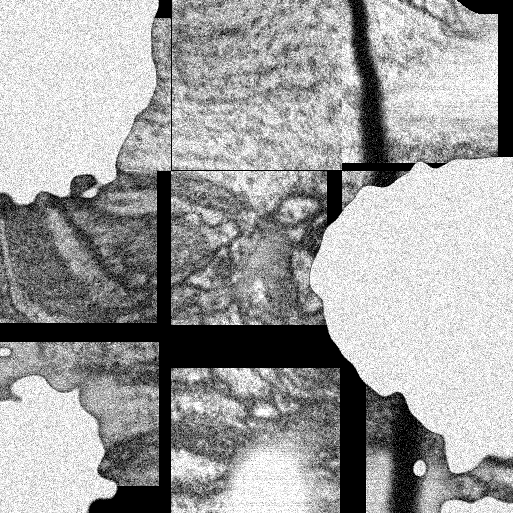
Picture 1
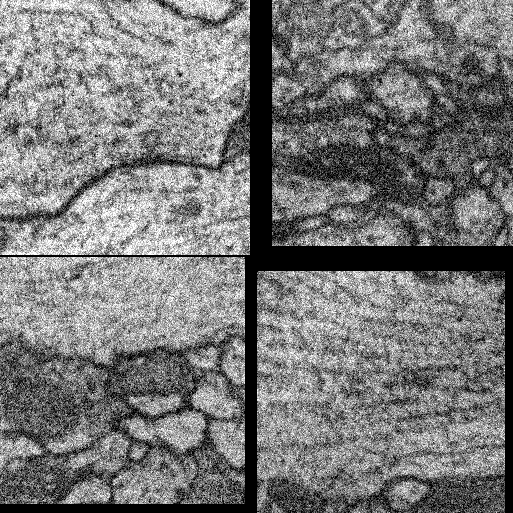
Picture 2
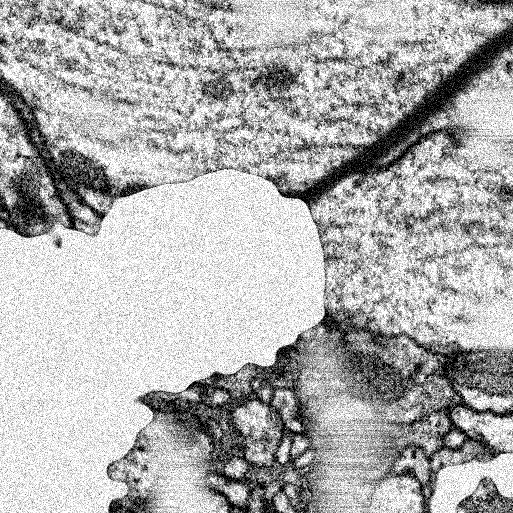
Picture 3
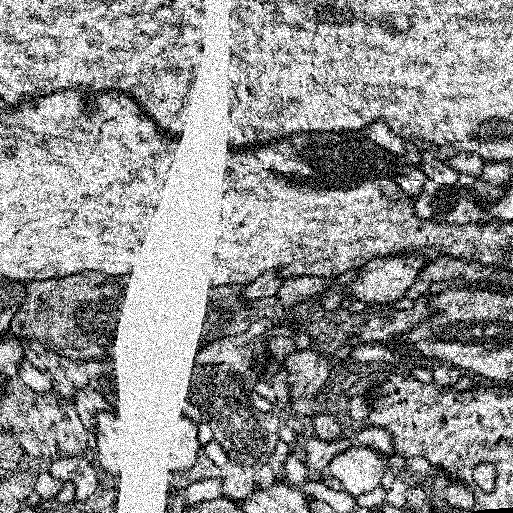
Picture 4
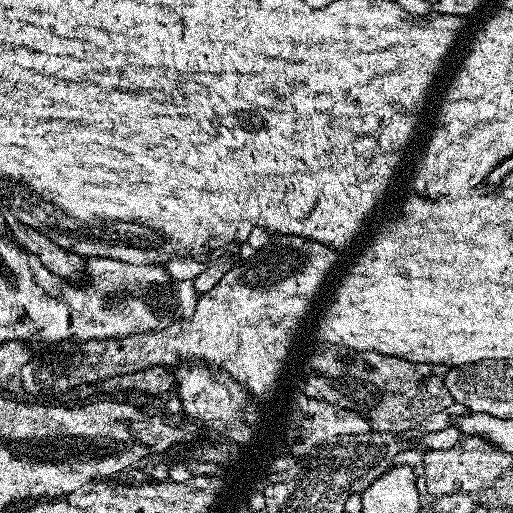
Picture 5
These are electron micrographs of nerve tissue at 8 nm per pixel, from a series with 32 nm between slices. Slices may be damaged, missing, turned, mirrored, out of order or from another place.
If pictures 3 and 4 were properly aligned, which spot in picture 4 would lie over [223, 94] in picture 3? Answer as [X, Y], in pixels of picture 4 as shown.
[389, 29]

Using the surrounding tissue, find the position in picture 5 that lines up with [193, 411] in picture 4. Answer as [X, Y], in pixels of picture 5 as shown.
[368, 480]

